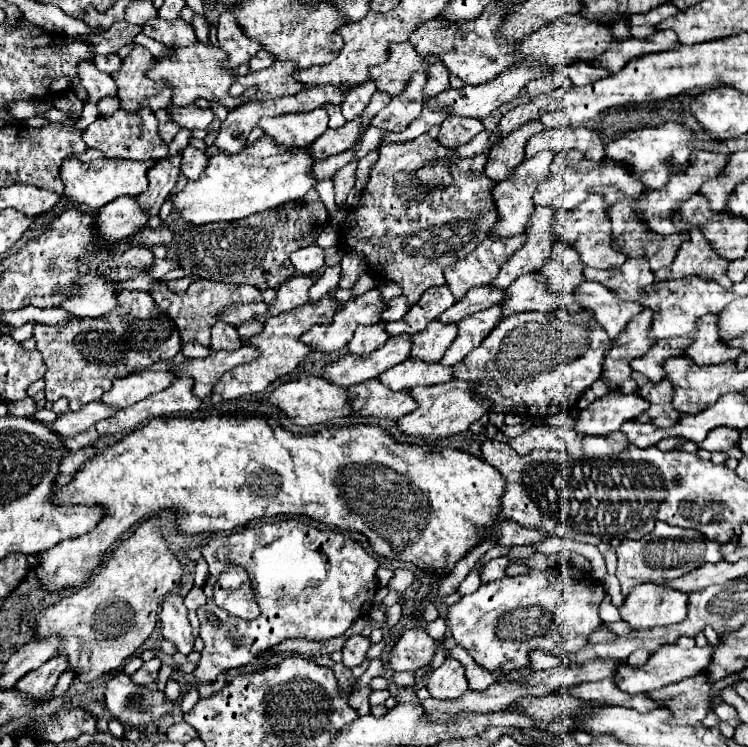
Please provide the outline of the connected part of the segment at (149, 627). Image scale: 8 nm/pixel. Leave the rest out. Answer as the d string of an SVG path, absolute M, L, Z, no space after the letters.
M158 516L142 522L136 532L114 546L106 566L102 564L102 570L90 584L54 606L48 606L38 616L36 636L62 634L64 642L58 654L68 656L68 668L74 668L76 676L84 682L116 670L124 660L132 658L152 634L164 596L174 592L180 584L182 564L160 534L160 524L162 520Z

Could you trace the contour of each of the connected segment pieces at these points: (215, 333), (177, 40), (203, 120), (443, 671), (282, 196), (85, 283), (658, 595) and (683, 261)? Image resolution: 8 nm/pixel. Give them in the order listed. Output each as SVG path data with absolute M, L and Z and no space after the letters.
M220 322L212 328L212 348L214 350L238 350L242 346L242 338L238 330L226 322Z
M154 18L148 20L142 26L142 32L166 46L190 46L196 44L196 32L192 24L186 24L182 18L176 20L162 20L162 18Z
M188 104L184 108L178 108L178 106L172 106L172 116L174 120L182 126L182 128L188 128L188 130L194 130L194 128L202 128L202 130L208 130L208 126L212 124L214 120L214 112L210 108L198 108L194 104Z
M448 656L440 668L436 668L436 670L432 670L432 674L428 674L426 688L432 698L446 700L446 698L462 696L468 690L464 666L456 658Z
M262 136L238 154L216 152L210 156L204 176L194 182L190 180L184 190L174 196L174 206L182 218L192 224L236 222L306 196L306 192L316 186L312 174L316 162L320 160L314 158L308 148L282 148L270 136Z
M82 276L80 280L76 280L76 284L80 284L80 292L72 300L66 300L62 306L70 314L78 318L86 318L86 316L98 318L98 316L106 316L116 308L118 282L110 282L104 278L92 280L90 276Z
M640 584L632 588L620 616L632 628L656 628L676 624L688 616L688 594L660 584Z
M692 226L690 230L692 240L684 242L678 250L678 256L672 262L672 270L680 272L682 276L702 274L710 280L716 280L722 288L730 288L732 280L728 278L728 264L730 260L720 256L710 242L702 234L702 226Z

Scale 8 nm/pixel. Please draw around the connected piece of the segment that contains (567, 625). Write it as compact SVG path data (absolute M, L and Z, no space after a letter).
M560 568L532 570L530 574L500 578L488 584L482 584L474 594L462 596L460 602L448 608L448 628L456 644L468 650L474 662L490 672L494 670L522 670L530 664L530 652L542 650L546 654L560 654L564 650L580 650L586 644L586 636L600 628L602 620L598 606L604 600L604 588L594 578L572 578Z

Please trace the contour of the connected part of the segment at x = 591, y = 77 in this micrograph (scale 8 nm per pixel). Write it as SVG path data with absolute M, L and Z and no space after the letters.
M574 62L566 68L566 74L574 82L574 86L584 86L588 82L596 82L602 78L602 68L594 66L592 62Z

